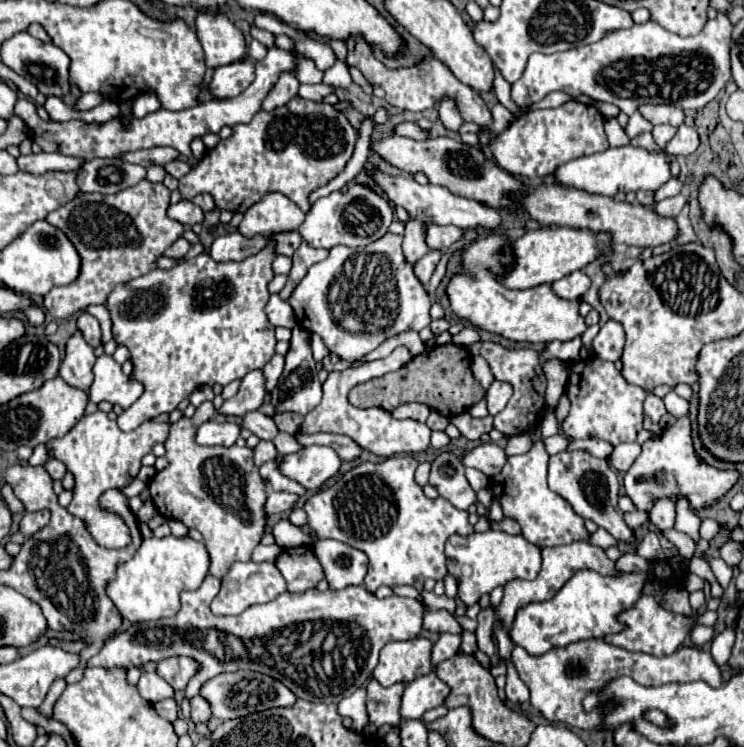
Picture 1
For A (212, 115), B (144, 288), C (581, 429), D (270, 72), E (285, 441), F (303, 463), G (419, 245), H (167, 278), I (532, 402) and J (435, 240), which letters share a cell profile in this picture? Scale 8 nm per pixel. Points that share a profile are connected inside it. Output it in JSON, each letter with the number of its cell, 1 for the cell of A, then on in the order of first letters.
{"A":1,"B":2,"C":3,"D":1,"E":4,"F":5,"G":6,"H":2,"I":7,"J":8}

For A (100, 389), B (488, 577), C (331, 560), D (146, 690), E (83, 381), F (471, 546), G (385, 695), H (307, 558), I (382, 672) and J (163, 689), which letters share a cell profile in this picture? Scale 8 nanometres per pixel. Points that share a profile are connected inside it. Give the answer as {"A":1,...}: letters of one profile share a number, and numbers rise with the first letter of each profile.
{"A":1,"B":2,"C":3,"D":4,"E":5,"F":2,"G":6,"H":7,"I":8,"J":4}

